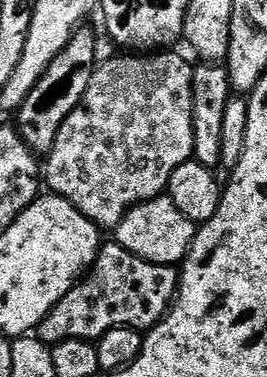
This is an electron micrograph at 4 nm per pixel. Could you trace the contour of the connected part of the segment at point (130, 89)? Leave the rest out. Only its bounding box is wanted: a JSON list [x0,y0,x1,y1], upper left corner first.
[44,52,194,231]

